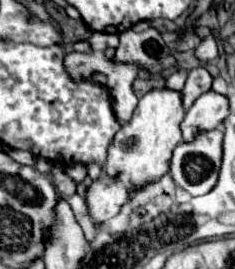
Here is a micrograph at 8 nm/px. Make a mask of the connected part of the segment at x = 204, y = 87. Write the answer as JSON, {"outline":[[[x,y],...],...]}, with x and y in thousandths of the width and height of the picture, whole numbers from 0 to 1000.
{"outline":[[[838,245],[838,253],[813,253],[804,275],[796,275],[796,305],[787,320],[770,327],[770,357],[779,357],[779,401],[804,409],[813,387],[830,379],[830,364],[847,364],[847,349],[881,342],[898,327],[898,275],[864,253],[864,245]]]}

